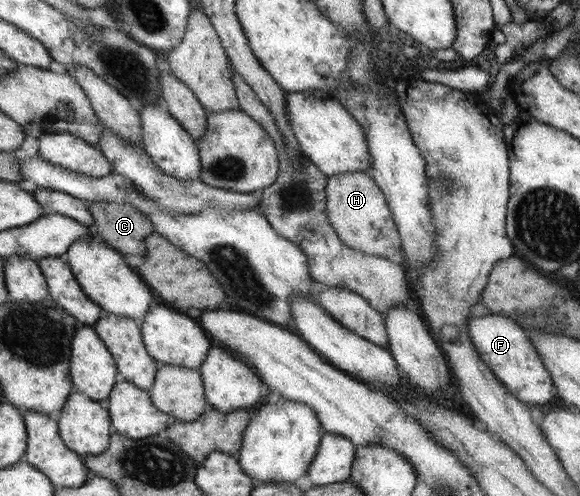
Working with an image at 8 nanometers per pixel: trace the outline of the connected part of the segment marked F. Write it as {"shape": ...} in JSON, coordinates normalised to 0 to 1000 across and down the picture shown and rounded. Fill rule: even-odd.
{"shape":[[[855,633],[810,637],[803,657],[822,712],[828,712],[831,726],[852,748],[859,768],[864,768],[893,808],[934,817],[952,804],[952,792],[959,792],[952,754],[941,742],[931,710],[903,657],[893,655],[883,639]]]}

